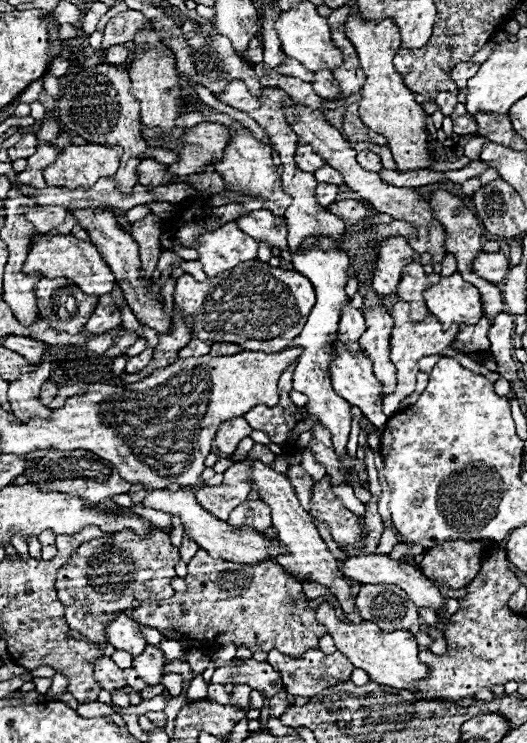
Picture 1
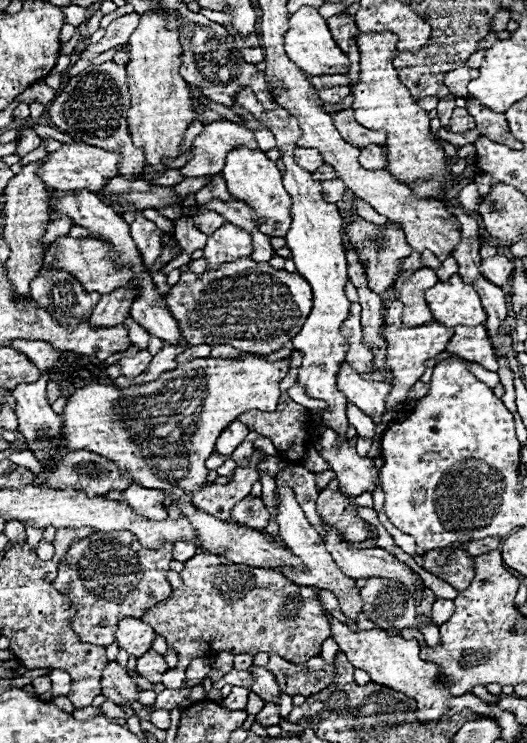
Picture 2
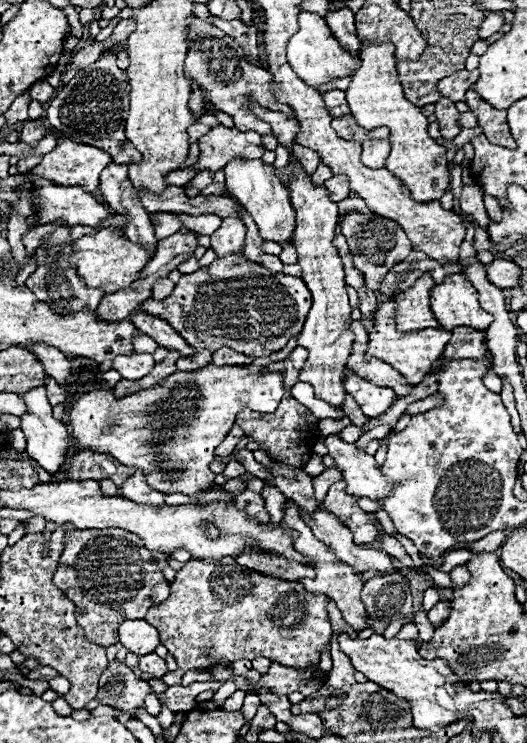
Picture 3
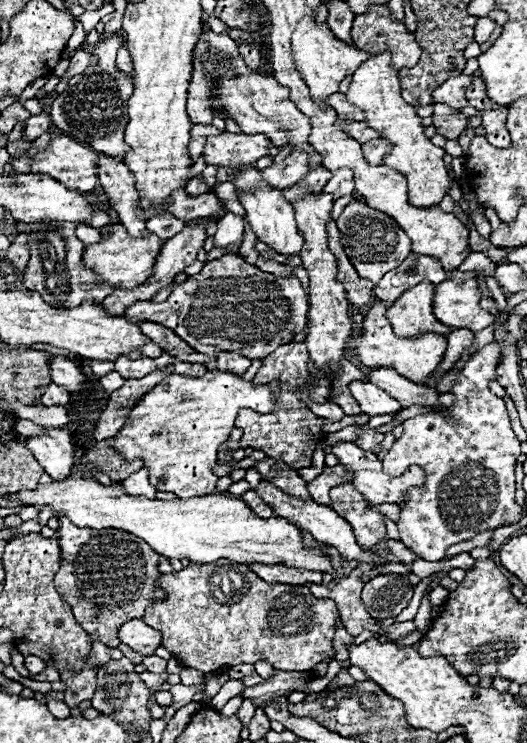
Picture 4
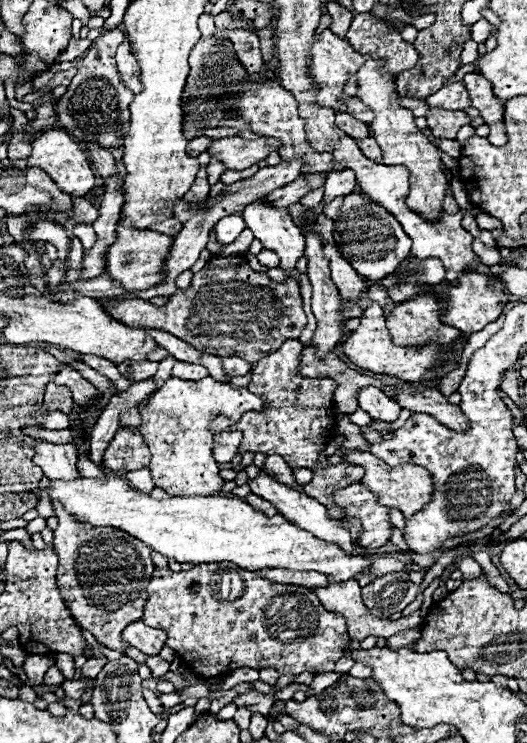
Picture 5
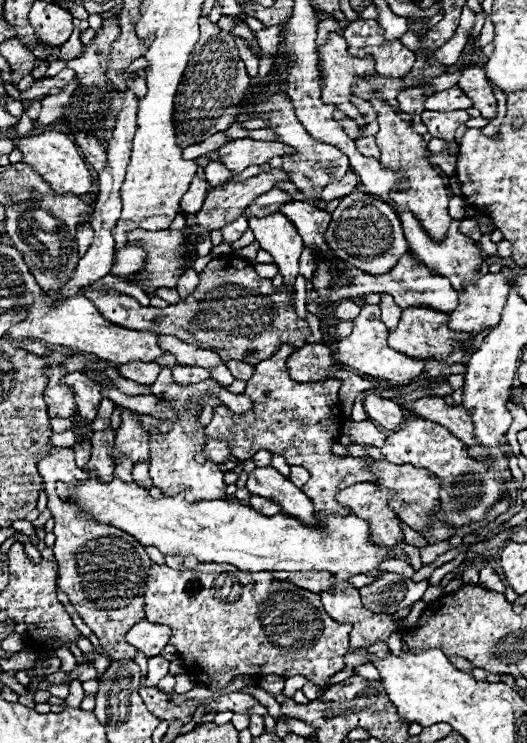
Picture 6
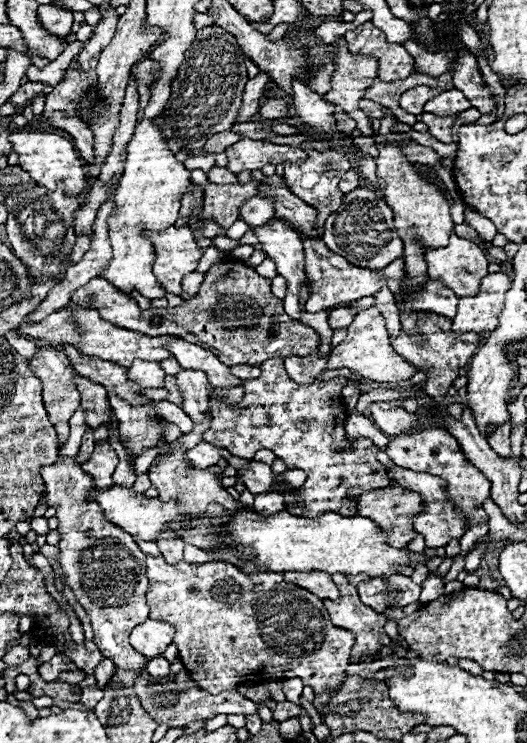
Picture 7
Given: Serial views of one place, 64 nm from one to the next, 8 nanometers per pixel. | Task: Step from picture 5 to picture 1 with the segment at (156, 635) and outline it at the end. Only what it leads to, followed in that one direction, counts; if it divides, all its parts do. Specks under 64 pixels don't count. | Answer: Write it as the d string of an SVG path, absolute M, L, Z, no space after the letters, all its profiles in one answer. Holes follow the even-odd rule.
M120 614L114 622L106 626L106 638L114 648L126 650L132 656L142 654L142 650L146 648L146 640L140 634L140 626L126 614Z

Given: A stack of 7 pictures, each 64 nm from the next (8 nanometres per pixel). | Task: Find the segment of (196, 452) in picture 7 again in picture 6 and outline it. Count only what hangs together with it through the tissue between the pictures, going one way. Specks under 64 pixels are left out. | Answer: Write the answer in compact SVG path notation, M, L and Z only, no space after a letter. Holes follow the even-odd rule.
M208 440L204 452L198 456L198 462L202 462L204 458L214 460L216 464L222 464L226 460L230 460L230 444L226 440Z

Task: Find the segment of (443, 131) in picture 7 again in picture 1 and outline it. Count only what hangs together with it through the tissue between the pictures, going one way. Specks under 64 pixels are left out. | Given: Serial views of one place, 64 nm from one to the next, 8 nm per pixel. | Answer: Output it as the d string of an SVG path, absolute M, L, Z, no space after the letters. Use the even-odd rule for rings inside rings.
M438 92L436 94L436 106L442 110L444 116L452 114L452 110L454 110L456 104L458 104L458 98L452 92Z

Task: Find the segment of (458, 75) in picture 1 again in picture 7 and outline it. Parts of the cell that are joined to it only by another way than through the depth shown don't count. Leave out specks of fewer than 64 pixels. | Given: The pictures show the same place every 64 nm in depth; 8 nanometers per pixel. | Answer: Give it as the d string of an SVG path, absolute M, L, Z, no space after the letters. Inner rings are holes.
M456 88L446 90L434 98L430 98L424 106L424 112L432 112L436 116L450 116L450 114L460 114L464 110L472 108L470 100Z

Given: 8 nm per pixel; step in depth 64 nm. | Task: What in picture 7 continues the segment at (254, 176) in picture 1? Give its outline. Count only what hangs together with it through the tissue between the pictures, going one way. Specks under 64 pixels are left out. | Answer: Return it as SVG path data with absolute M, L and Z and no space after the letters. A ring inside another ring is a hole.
M274 218L270 224L254 226L252 228L256 238L262 244L262 250L268 254L270 260L276 262L278 274L286 278L286 298L284 310L292 318L300 320L300 306L298 306L298 288L300 282L306 282L304 274L304 254L302 254L302 240L298 232L282 218Z

